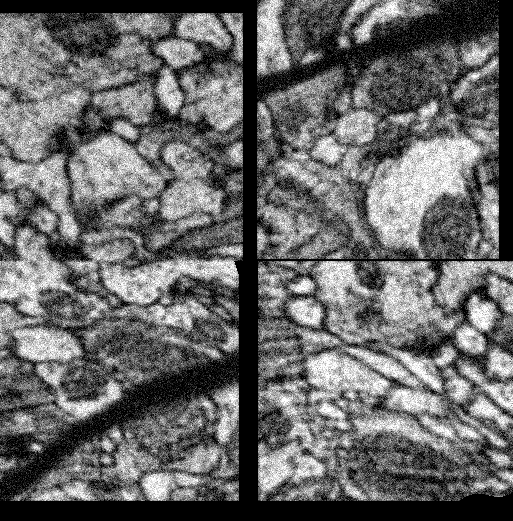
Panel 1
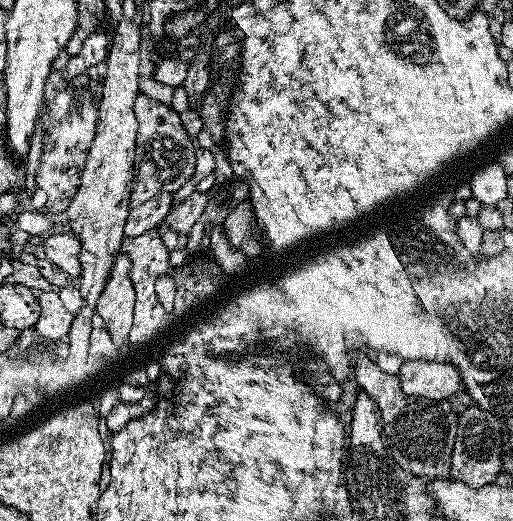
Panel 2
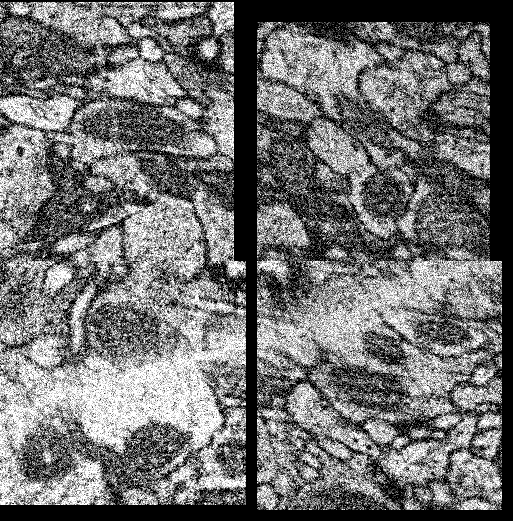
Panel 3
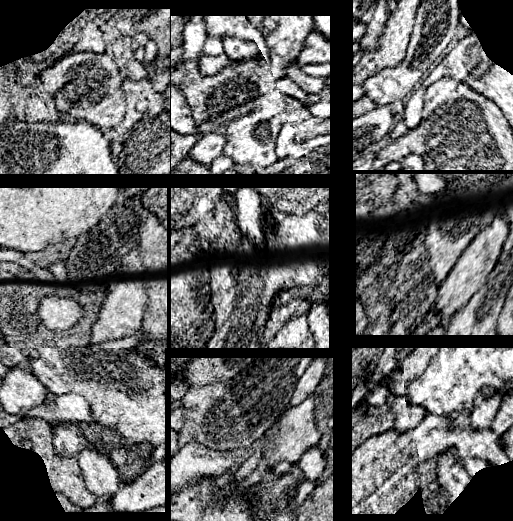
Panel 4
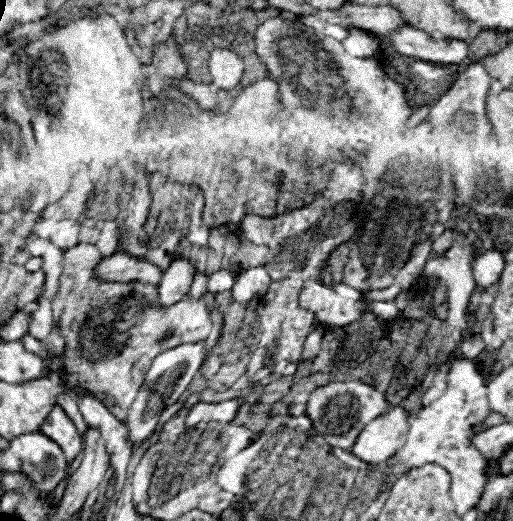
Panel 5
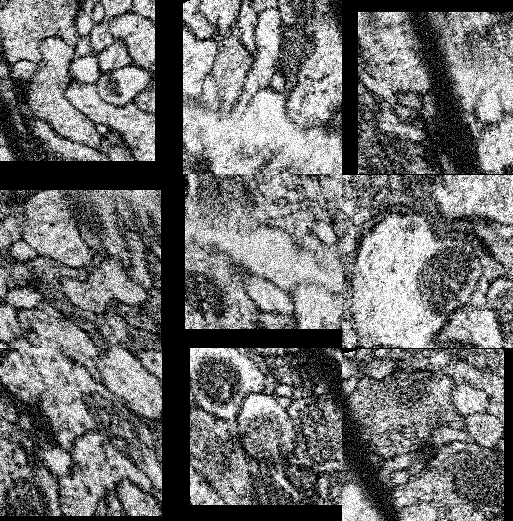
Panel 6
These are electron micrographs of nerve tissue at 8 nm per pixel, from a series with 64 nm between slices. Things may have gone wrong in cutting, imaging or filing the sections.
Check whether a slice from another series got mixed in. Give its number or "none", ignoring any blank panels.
2

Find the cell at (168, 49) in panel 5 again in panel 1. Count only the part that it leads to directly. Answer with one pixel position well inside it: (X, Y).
(327, 150)

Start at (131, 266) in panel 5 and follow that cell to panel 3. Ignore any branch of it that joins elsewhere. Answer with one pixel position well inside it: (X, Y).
(310, 413)

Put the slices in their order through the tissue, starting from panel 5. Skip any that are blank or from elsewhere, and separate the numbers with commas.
5, 4, 3, 6, 1

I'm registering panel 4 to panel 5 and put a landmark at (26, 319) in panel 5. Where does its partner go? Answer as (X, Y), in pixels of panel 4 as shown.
(196, 36)

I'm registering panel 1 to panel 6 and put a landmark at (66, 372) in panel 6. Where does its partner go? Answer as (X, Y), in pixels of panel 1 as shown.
(21, 302)

